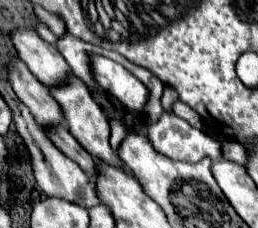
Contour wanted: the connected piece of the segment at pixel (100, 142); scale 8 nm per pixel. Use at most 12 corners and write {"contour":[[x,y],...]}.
{"contour":[[86,86],[52,90],[70,134],[100,162],[124,168],[108,118]]}

